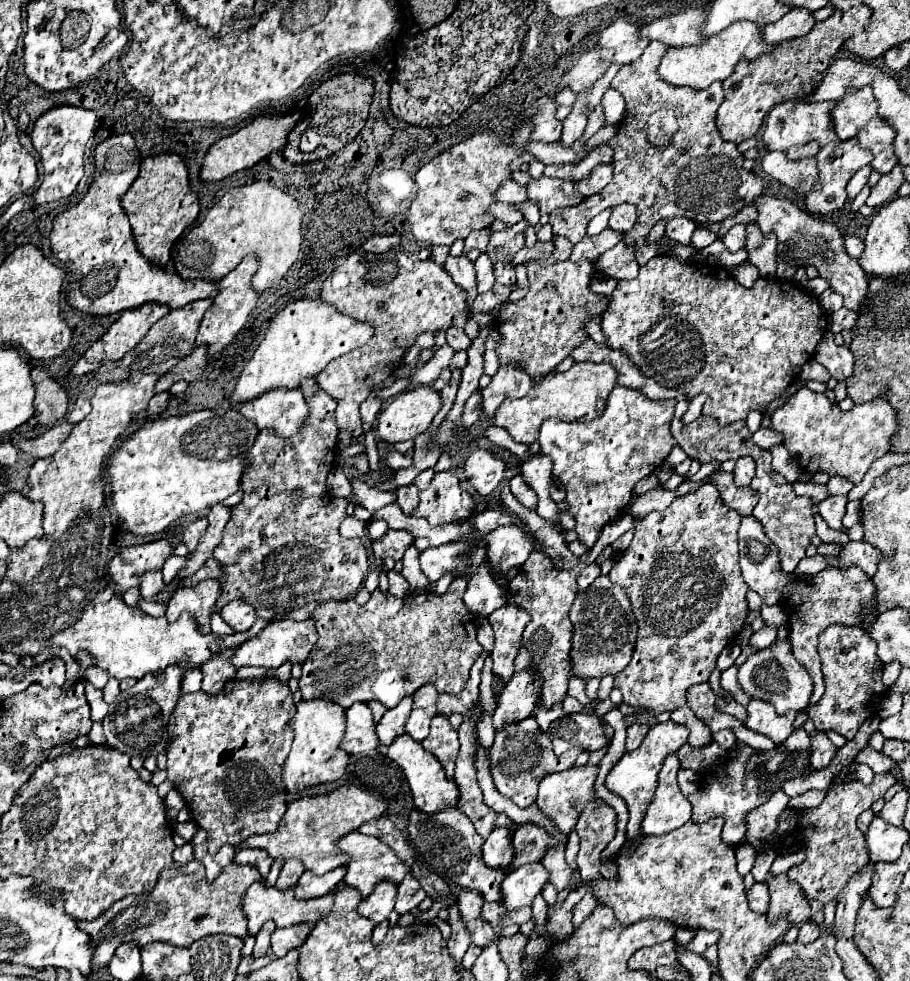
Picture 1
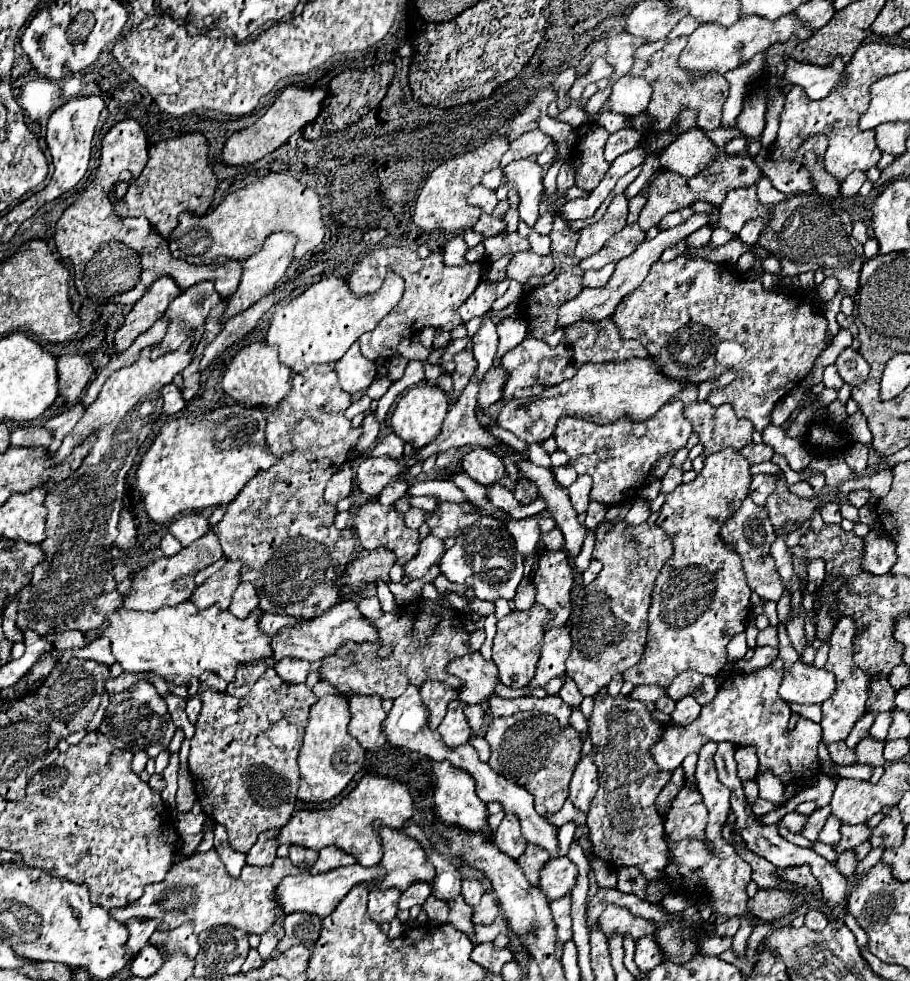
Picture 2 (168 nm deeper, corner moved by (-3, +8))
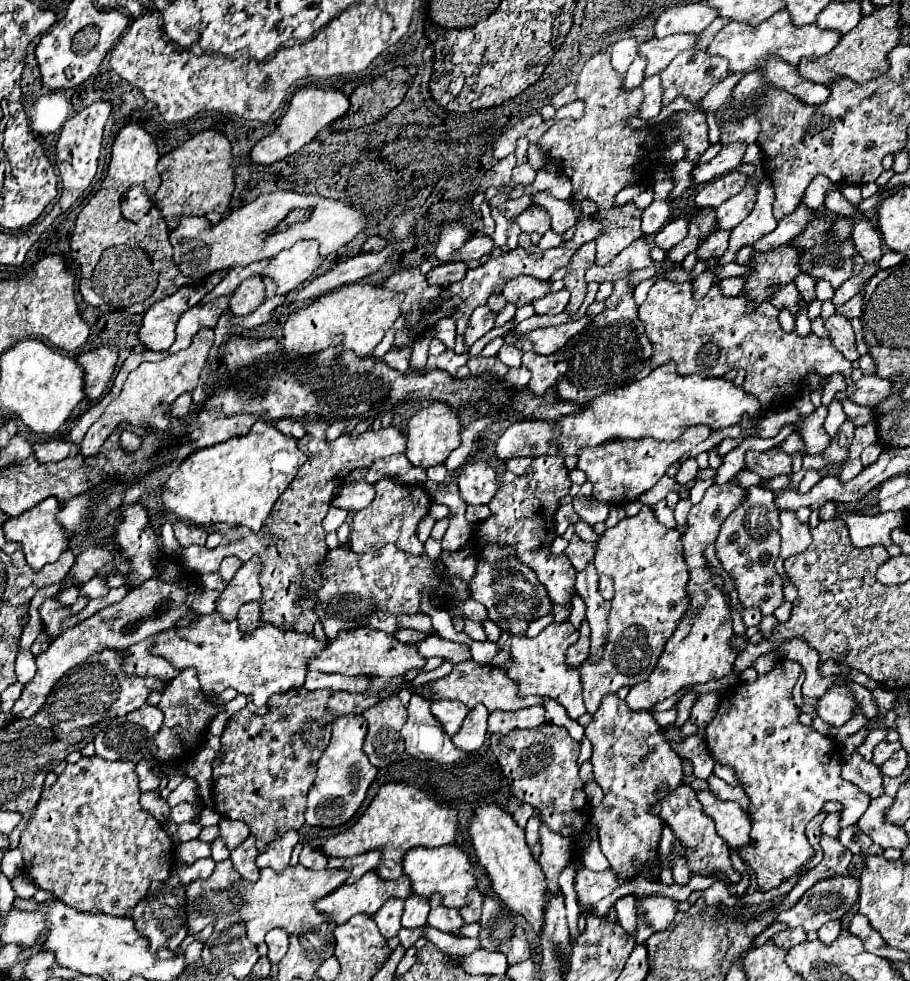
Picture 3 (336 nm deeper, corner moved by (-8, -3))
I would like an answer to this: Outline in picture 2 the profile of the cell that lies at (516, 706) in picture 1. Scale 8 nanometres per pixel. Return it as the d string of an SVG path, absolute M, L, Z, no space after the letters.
M562 626L558 630L548 630L544 634L544 644L540 650L540 660L536 664L536 674L534 678L528 682L528 690L536 690L536 688L544 688L554 676L564 674L566 666L566 658L570 654L570 626Z

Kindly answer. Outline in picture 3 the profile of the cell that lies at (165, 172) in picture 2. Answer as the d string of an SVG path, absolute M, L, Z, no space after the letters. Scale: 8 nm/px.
M207 129L191 137L187 143L177 147L175 151L163 155L159 159L159 173L161 173L161 187L157 191L157 201L153 203L143 193L129 195L129 201L123 203L123 215L129 221L139 221L151 205L159 205L161 215L165 217L169 229L175 229L181 221L181 217L205 217L211 223L219 223L223 219L223 213L229 207L233 189L235 189L235 177L231 167L233 155L231 155L231 141L217 129Z

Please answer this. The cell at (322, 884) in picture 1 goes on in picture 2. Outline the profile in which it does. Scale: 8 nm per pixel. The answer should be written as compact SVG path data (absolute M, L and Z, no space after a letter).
M328 846L326 850L320 850L320 856L316 860L316 864L310 868L310 872L328 872L332 868L340 868L340 866L348 866L348 864L356 864L356 860L348 854L342 854L340 850L334 850L334 846Z

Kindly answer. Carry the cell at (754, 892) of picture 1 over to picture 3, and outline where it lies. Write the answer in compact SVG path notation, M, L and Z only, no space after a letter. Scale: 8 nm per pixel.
M853 875L829 877L829 879L823 879L823 881L815 883L805 893L805 897L801 897L801 901L793 909L787 909L787 911L779 913L779 917L775 921L783 921L791 929L803 927L805 931L819 931L821 925L825 925L827 921L841 919L843 915L847 915L855 907L857 899L859 899L859 879L857 877L853 877Z

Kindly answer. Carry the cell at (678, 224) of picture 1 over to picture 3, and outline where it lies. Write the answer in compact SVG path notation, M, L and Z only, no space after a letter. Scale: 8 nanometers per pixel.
M675 219L667 223L657 235L655 235L655 245L661 247L663 251L669 251L675 247L683 237L687 235L687 219Z

